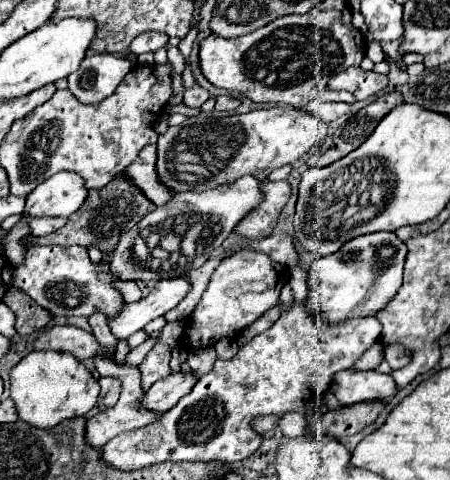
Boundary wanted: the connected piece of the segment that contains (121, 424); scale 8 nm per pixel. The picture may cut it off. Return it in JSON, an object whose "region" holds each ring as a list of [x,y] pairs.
{"region":[[[95,356],[95,368],[99,374],[107,374],[107,376],[117,376],[123,384],[123,392],[121,392],[121,398],[119,402],[97,414],[97,416],[91,416],[87,418],[87,442],[95,448],[101,448],[105,446],[111,438],[115,438],[117,434],[121,432],[129,432],[129,430],[137,430],[137,428],[143,428],[143,426],[149,426],[153,424],[155,420],[159,420],[161,412],[151,412],[147,410],[143,404],[141,404],[141,398],[143,398],[143,390],[141,390],[141,384],[139,384],[139,370],[137,368],[129,368],[129,366],[117,366],[113,360],[109,358],[103,358],[103,356]]]}

